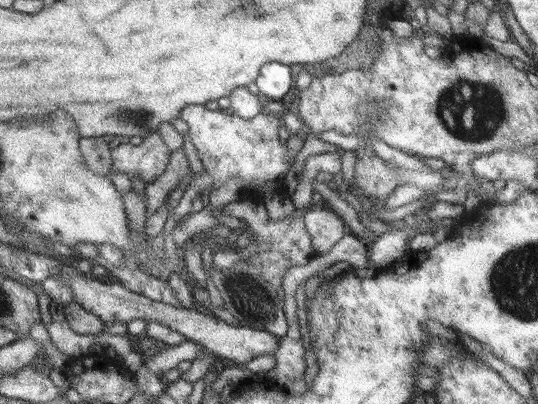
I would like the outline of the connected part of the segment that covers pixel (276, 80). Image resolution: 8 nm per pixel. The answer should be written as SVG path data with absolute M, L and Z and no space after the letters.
M268 63L262 66L262 75L256 83L261 94L273 100L281 100L291 90L293 67L281 63Z

